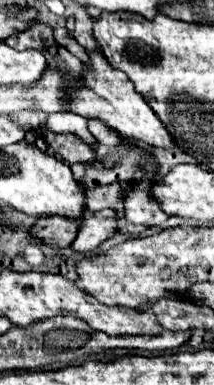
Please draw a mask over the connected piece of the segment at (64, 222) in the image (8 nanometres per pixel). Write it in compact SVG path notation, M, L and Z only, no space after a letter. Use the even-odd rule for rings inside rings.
M63 216L37 218L35 224L29 228L29 234L31 238L39 238L43 244L61 250L61 248L67 248L69 242L73 242L73 238L77 236L79 224L81 220L69 220Z

